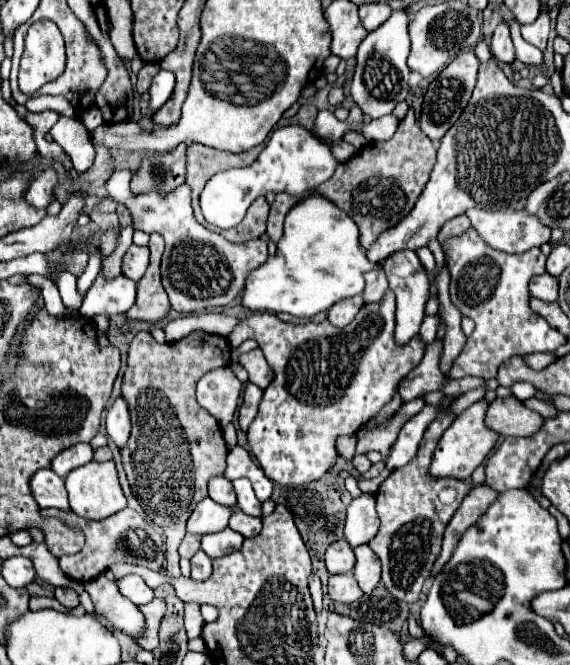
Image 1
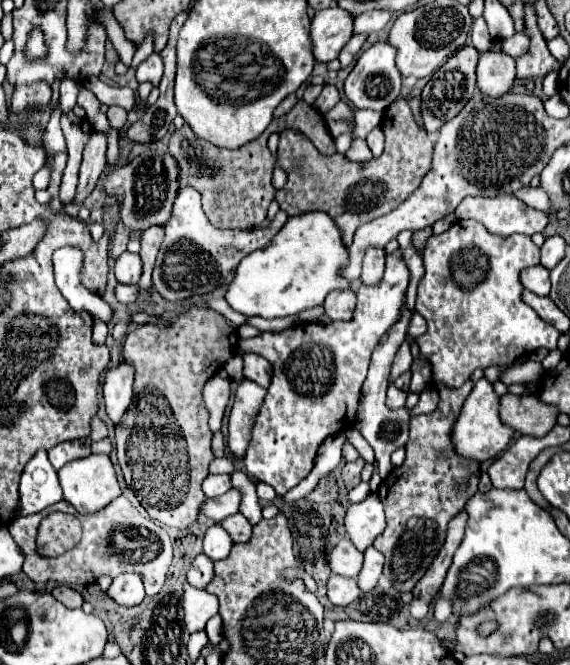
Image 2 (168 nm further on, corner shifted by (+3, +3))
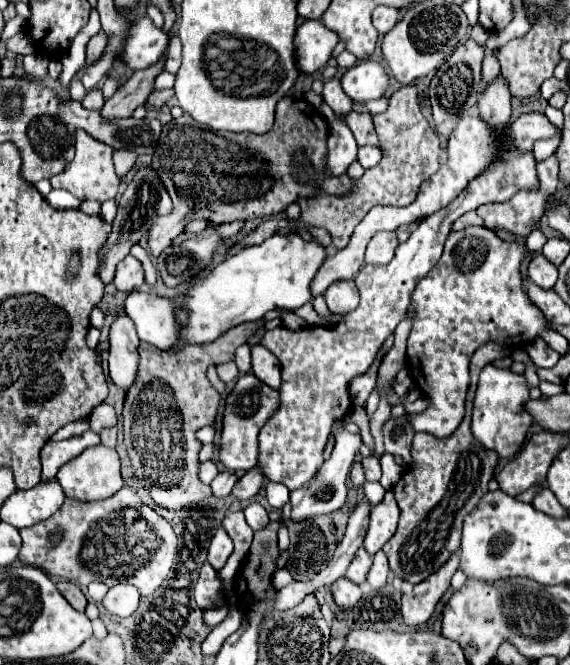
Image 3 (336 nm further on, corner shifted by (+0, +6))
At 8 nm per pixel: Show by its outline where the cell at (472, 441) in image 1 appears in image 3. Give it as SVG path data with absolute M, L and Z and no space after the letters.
M487 364L479 374L479 386L473 400L471 432L475 440L481 442L485 448L495 450L501 458L515 456L521 450L531 426L531 416L523 412L523 404L527 400L529 386L523 376L513 374L509 368L495 368L493 364Z

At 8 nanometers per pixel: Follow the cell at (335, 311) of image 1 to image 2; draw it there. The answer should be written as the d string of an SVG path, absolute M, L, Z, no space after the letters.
M336 289L324 301L324 311L332 321L348 321L354 315L356 293L352 289Z

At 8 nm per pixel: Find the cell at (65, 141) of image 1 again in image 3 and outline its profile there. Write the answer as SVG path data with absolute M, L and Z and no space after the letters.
M75 132L75 148L77 152L73 162L67 166L67 170L49 180L51 186L69 190L79 200L97 200L101 204L113 200L117 196L117 188L121 182L113 170L113 160L111 160L113 148L109 148L103 142L97 142L93 136L87 136L87 132Z

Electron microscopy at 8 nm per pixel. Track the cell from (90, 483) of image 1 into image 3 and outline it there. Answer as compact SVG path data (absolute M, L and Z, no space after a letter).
M103 444L87 448L75 460L71 460L63 468L59 468L57 480L59 480L67 498L83 500L83 502L95 502L95 500L109 498L117 490L123 488L123 478L121 478L121 472L119 472L119 456L113 448L107 448Z

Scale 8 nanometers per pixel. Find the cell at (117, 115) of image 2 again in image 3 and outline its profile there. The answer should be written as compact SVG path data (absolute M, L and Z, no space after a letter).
M167 54L155 66L149 66L145 70L135 70L133 76L115 92L115 96L105 102L105 106L101 108L101 116L105 120L129 118L137 106L145 104L147 96L153 92L155 76L163 70L165 58Z

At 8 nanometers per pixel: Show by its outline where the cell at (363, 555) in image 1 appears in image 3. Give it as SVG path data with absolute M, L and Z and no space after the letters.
M379 550L375 556L373 556L373 566L367 574L367 584L373 588L373 590L379 590L385 586L387 582L387 574L389 574L389 564L387 564L387 556L383 550Z

